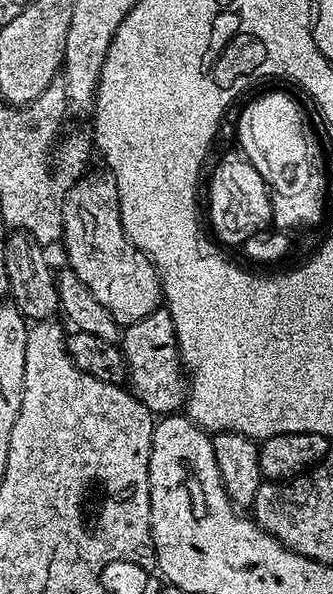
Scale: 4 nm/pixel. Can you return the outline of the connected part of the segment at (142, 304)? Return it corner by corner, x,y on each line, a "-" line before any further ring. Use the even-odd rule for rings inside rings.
106,168
89,169
81,174
80,179
69,186
62,200
62,247
68,257
67,269
72,270
90,292
94,292
94,300
114,316
114,320
126,327
142,320
142,316
150,316
161,305
160,277
154,264
126,236
120,219
120,201
118,200
118,184
112,173

